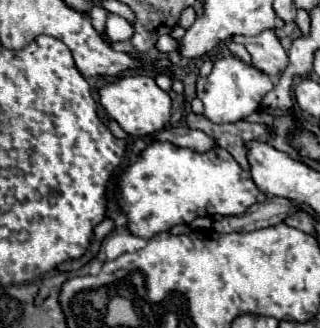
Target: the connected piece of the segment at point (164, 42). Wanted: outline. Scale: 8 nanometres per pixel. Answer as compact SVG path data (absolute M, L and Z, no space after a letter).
M161 36L161 38L157 40L157 44L155 44L155 48L157 48L159 52L165 52L165 54L177 50L177 46L179 46L179 42L173 40L171 36Z

